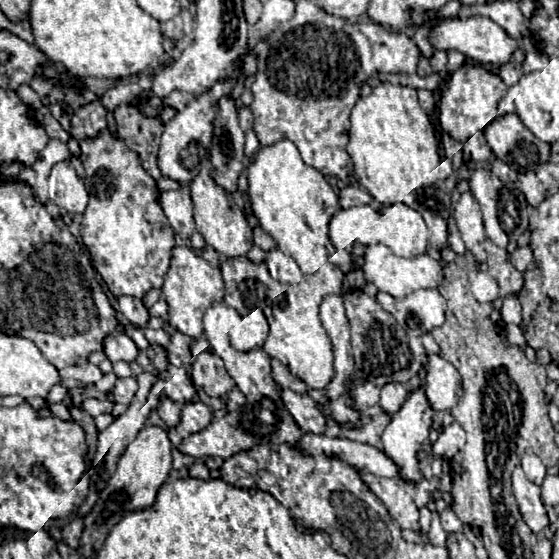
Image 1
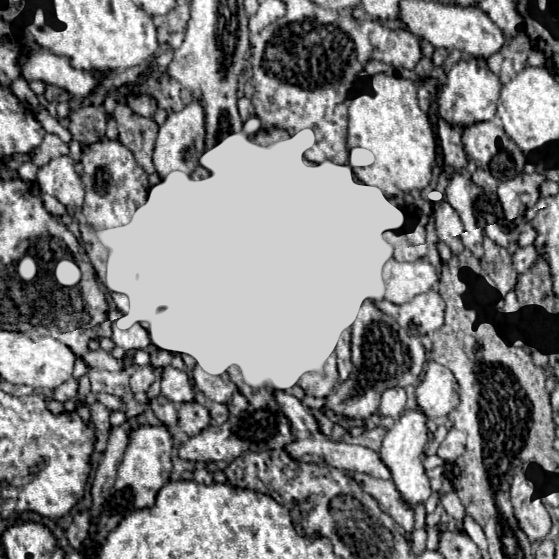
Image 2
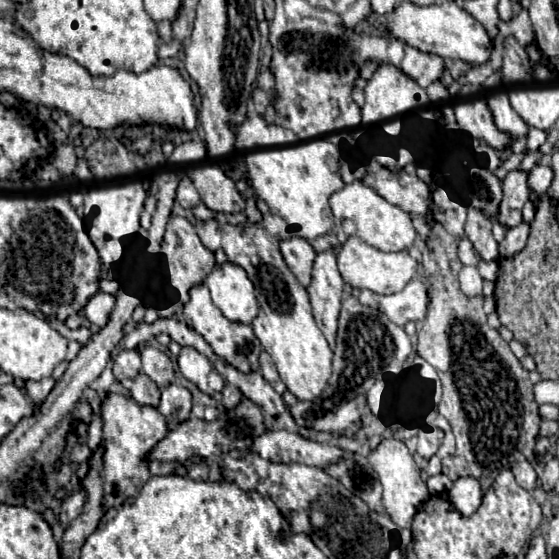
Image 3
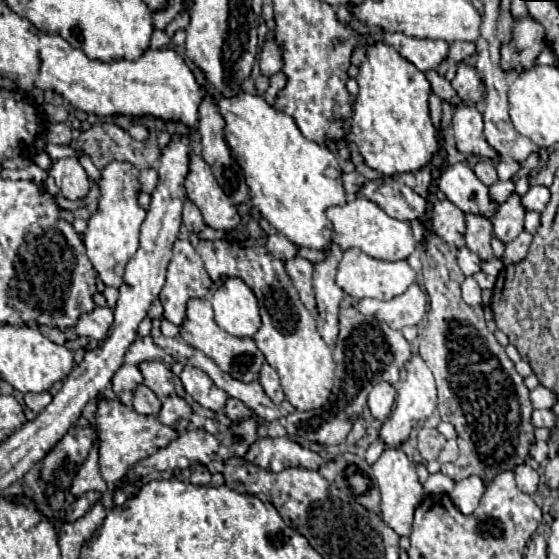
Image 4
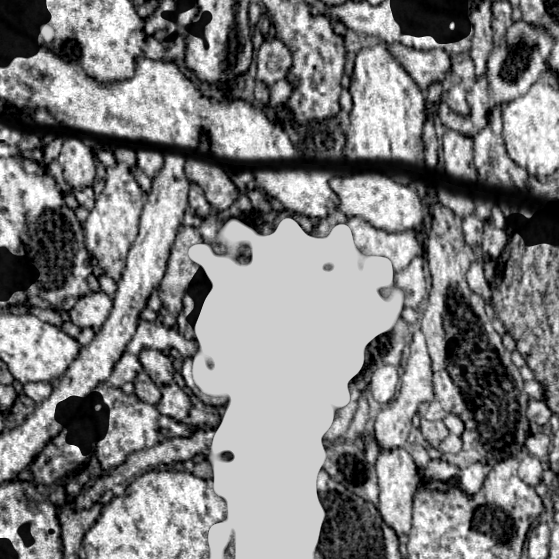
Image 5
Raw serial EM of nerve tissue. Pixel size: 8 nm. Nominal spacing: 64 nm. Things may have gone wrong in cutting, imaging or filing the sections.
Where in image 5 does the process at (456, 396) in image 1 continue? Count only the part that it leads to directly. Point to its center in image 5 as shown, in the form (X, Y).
(394, 425)

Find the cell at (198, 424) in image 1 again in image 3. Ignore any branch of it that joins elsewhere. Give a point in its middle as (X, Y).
(177, 405)

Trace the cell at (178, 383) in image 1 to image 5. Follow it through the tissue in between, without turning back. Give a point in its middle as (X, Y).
(160, 367)

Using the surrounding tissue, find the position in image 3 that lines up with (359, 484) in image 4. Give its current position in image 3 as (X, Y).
(358, 479)

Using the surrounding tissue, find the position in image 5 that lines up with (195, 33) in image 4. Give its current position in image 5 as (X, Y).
(192, 47)

